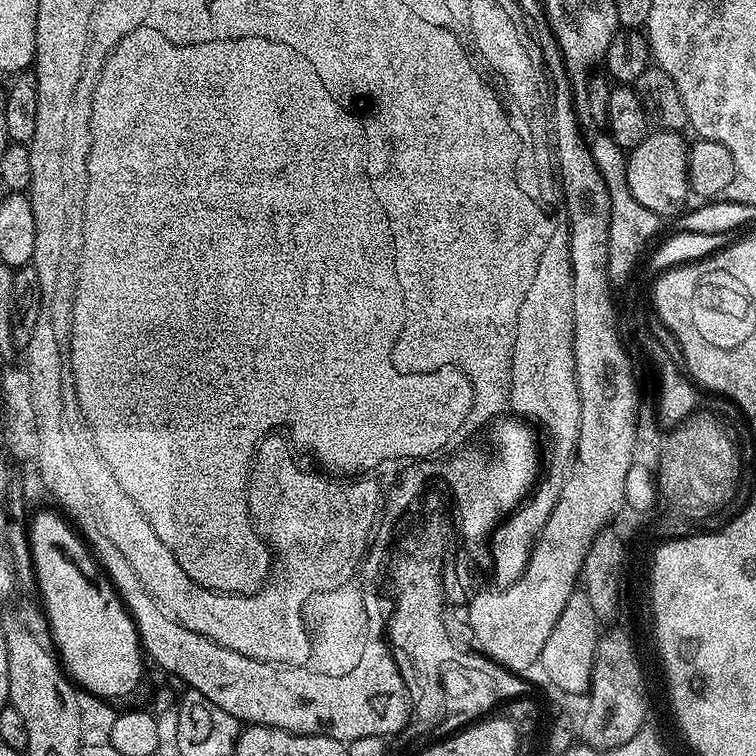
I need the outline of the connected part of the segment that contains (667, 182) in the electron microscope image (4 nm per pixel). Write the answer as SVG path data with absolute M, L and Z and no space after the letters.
M652 130L644 141L628 152L628 165L626 166L626 182L630 186L630 194L646 206L646 210L654 210L662 218L672 216L684 204L684 199L689 199L690 189L688 187L688 150L689 145L684 144L683 135L680 132L665 132L663 130Z

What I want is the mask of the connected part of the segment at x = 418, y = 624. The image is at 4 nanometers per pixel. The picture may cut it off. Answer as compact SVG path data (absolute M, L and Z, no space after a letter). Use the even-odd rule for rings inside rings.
M428 496L428 500L424 500L424 508L420 508L420 524L412 524L412 528L408 528L408 536L404 536L404 540L400 540L400 552L396 552L396 565L398 565L396 581L391 585L396 592L396 609L393 612L391 609L392 621L388 624L388 632L386 631L387 639L396 651L396 664L400 667L400 673L404 675L404 681L410 686L415 685L415 691L417 688L421 692L420 697L417 699L415 697L415 705L425 708L437 706L436 714L434 712L434 732L437 732L437 737L440 738L447 737L449 734L487 717L491 713L488 711L495 704L503 705L515 697L523 697L526 692L523 675L501 668L496 661L489 660L479 651L459 649L451 646L448 640L445 640L444 629L440 627L439 621L439 579L444 575L440 570L440 548L444 544L444 532L448 532L448 520L444 520L444 512L440 512L440 504L436 504L436 500L432 500L432 496ZM430 654L440 654L441 656L441 658L434 659L431 666Z

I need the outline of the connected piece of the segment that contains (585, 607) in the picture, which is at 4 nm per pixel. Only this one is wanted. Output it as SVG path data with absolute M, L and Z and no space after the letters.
M573 591L562 614L558 614L558 622L554 622L554 630L550 630L550 638L546 638L546 646L542 646L538 661L538 668L548 675L549 682L558 691L585 695L591 689L593 658L600 637L598 625L600 619L586 592Z

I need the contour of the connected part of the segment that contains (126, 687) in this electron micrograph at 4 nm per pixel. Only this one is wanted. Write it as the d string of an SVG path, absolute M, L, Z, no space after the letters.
M59 511L56 512L38 513L32 526L30 520L27 541L42 608L48 611L48 624L56 639L58 659L65 673L83 691L103 698L127 698L145 675L136 624L80 533Z

